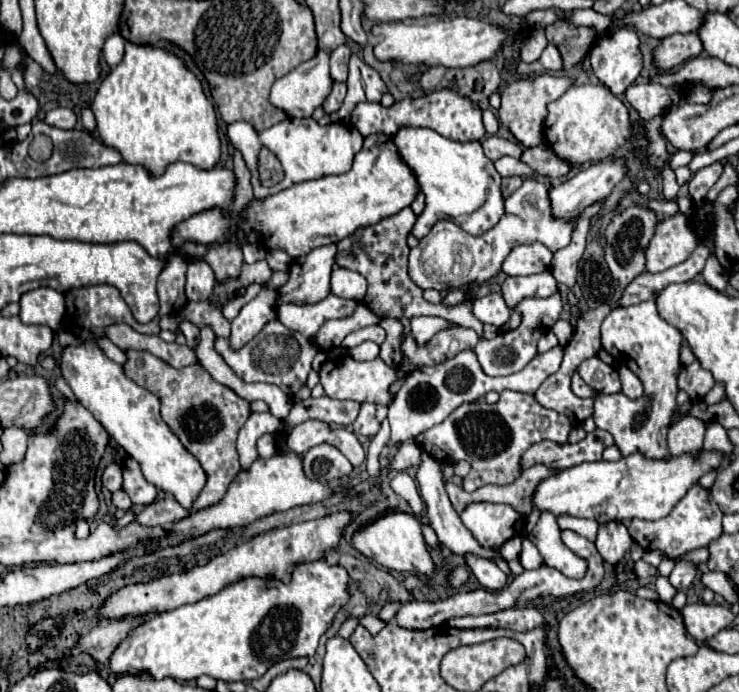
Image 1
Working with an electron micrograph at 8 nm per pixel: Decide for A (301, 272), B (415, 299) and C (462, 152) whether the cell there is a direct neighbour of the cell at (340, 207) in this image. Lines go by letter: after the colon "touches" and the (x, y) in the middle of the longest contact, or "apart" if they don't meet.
A: touches (313, 248)
B: touches (372, 225)
C: touches (408, 165)

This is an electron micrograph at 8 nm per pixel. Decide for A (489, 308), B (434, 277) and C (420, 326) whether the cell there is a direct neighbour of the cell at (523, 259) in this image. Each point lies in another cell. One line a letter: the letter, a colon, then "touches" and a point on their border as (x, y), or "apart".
A: apart
B: touches (525, 243)
C: apart

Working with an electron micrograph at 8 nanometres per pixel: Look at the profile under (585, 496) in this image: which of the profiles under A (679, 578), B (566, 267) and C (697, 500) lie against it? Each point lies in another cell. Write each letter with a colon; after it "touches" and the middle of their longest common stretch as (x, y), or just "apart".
A: apart
B: apart
C: touches (668, 513)

